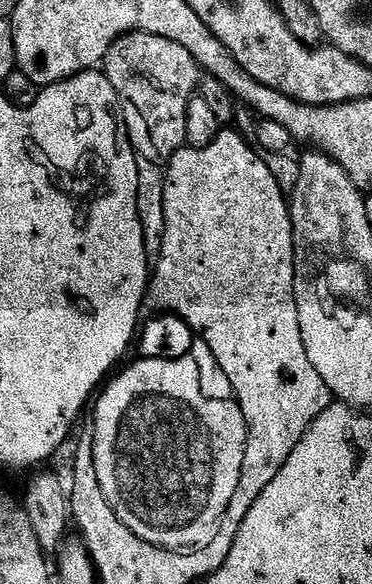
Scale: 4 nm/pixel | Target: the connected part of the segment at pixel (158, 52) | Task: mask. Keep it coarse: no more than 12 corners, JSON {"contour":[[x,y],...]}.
{"contour":[[129,33],[105,72],[164,159],[188,144],[201,66],[181,43]]}

